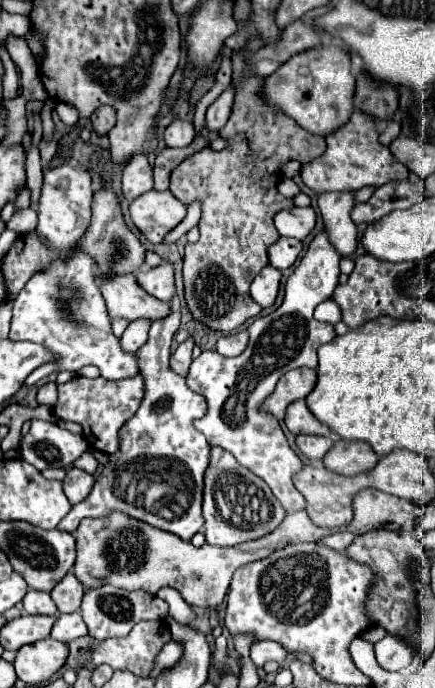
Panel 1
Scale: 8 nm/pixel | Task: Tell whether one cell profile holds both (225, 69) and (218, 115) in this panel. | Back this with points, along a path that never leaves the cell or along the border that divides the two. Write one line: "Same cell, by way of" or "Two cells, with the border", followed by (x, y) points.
Two cells, with the border (205, 123), (208, 107), (232, 85)

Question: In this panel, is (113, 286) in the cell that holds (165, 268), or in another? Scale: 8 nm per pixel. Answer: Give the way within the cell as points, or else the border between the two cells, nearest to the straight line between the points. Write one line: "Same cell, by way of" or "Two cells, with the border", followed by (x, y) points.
Two cells, with the border (135, 275), (140, 287), (146, 293), (160, 301), (169, 302)

